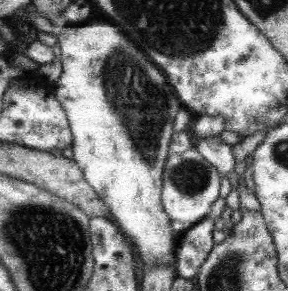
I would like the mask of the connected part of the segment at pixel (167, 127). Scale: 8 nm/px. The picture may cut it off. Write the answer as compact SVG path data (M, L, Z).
M94 20L83 25L67 25L59 22L57 32L50 38L57 42L61 49L60 62L63 66L61 76L56 80L56 97L60 99L63 108L67 112L70 127L74 134L74 141L72 147L74 148L74 161L83 169L87 182L96 190L96 193L105 201L105 204L110 208L113 221L124 231L124 234L131 239L132 244L141 256L141 272L143 275L149 272L154 266L158 264L175 264L176 249L179 245L180 235L173 231L171 226L172 218L167 214L164 203L162 202L162 192L164 189L164 172L168 158L171 153L171 143L173 142L173 135L176 133L173 130L175 124L175 116L181 110L182 102L177 96L176 90L172 83L168 81L163 70L156 65L155 62L147 60L147 56L133 44L129 42L129 38L113 24L105 24L107 20Z

